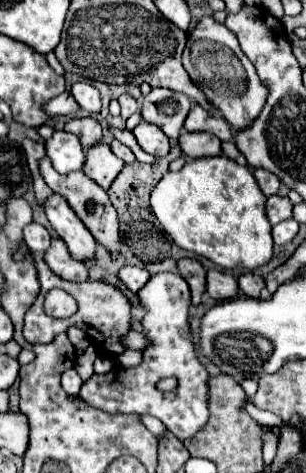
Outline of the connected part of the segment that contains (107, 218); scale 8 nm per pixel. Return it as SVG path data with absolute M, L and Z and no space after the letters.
M47 157L41 159L41 175L45 179L45 183L59 193L61 197L65 197L65 201L69 203L69 207L77 213L77 217L83 221L83 225L91 231L91 235L95 237L97 243L101 243L109 253L119 253L121 249L121 233L119 233L119 219L117 219L117 209L113 207L109 195L105 189L101 189L99 185L95 185L95 181L91 181L89 177L85 177L83 171L75 171L69 175L59 175L53 167L51 161Z

